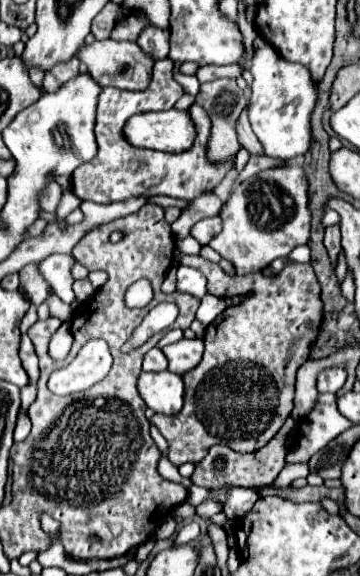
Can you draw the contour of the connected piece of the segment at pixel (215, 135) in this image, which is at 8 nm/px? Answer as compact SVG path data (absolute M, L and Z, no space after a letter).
M215 79L201 85L199 95L195 97L211 117L211 141L209 141L209 159L223 161L239 151L239 141L235 133L237 117L241 115L247 97L237 87L235 79Z

